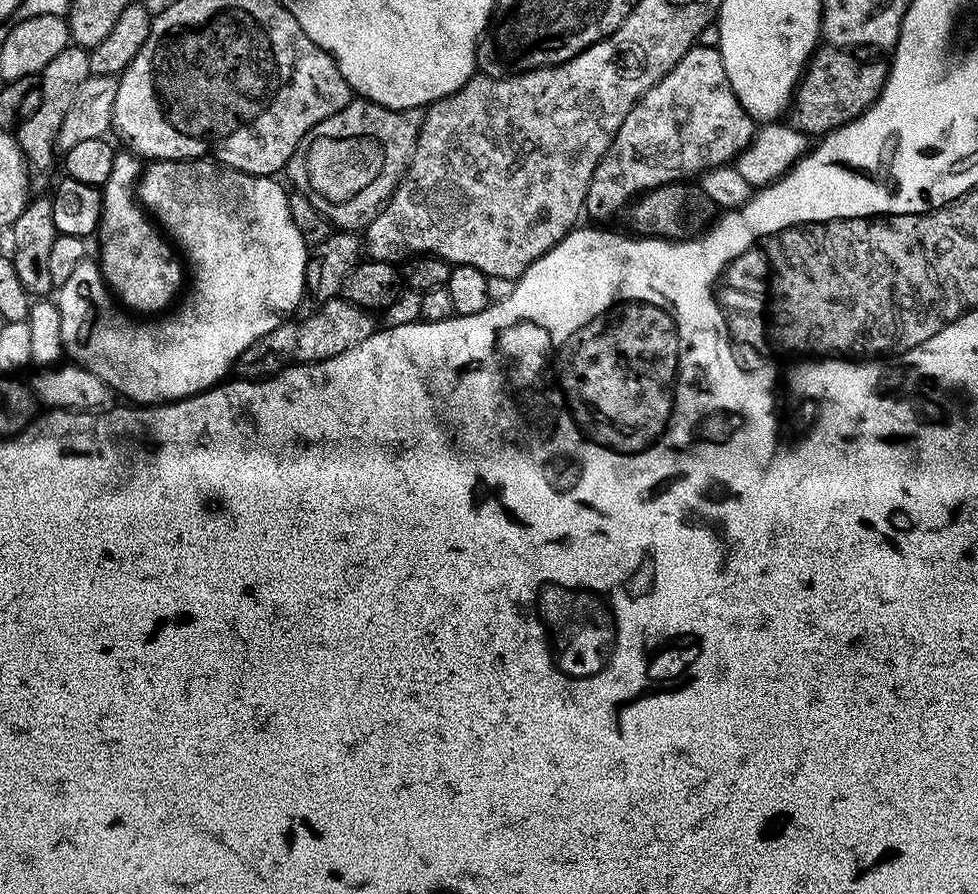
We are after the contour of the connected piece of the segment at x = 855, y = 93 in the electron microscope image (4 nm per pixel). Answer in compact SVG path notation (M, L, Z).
M820 46L812 53L812 59L796 85L796 95L793 96L790 111L787 113L787 123L797 128L803 136L823 138L830 132L837 132L842 126L854 122L864 113L875 100L879 100L884 84L888 80L887 63L879 64L876 60L859 60L855 51L835 46Z

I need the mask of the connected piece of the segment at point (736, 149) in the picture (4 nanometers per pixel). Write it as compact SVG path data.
M697 46L691 48L689 52L680 59L678 66L674 66L674 70L670 70L670 74L663 76L663 78L632 107L630 114L626 114L626 122L622 122L622 126L618 126L618 134L614 138L614 142L610 142L610 150L606 150L602 162L598 162L598 170L594 170L594 178L590 178L590 190L586 194L586 202L584 203L587 215L590 214L596 219L593 221L604 222L600 220L610 219L615 212L623 213L637 196L648 192L651 188L657 188L663 184L684 182L689 178L699 177L701 174L710 171L711 168L723 168L731 165L741 152L746 151L748 144L752 141L752 137L756 135L756 130L757 125L754 123L751 114L740 105L738 98L734 94L734 90L730 86L730 78L726 78L726 66L720 57L719 47L704 48Z

